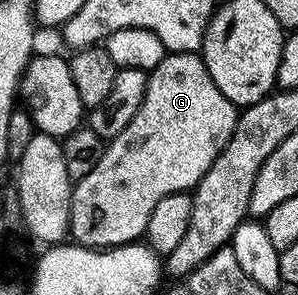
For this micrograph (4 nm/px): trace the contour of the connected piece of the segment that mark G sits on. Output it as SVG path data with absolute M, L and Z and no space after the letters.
M167 52L161 63L149 70L146 94L140 103L140 111L132 115L132 123L112 138L96 167L73 186L69 236L84 248L99 251L137 242L146 232L152 207L156 207L164 195L184 193L200 183L201 177L232 138L239 114L220 87L212 83L212 75L208 75L208 67L198 53Z

